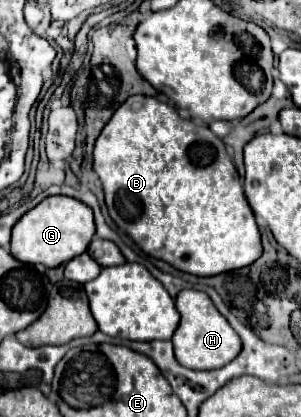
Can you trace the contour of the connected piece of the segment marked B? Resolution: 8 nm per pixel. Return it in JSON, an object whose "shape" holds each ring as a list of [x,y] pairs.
{"shape":[[[129,96],[129,100],[125,100],[125,104],[121,104],[115,114],[111,116],[111,120],[107,122],[107,126],[103,128],[103,132],[99,134],[97,142],[95,142],[95,162],[93,162],[93,170],[97,172],[97,176],[101,178],[103,190],[105,190],[105,204],[109,210],[109,216],[117,222],[117,226],[121,230],[125,230],[131,240],[149,256],[165,260],[167,264],[171,264],[177,270],[195,274],[195,276],[217,276],[223,272],[231,272],[237,268],[245,268],[249,264],[253,264],[263,248],[261,248],[261,236],[259,236],[259,228],[255,224],[255,216],[243,196],[243,184],[241,178],[237,174],[237,168],[233,164],[233,160],[229,158],[225,144],[221,138],[217,138],[207,126],[199,126],[191,120],[181,118],[175,108],[159,102],[157,98],[149,98],[149,96]]]}

